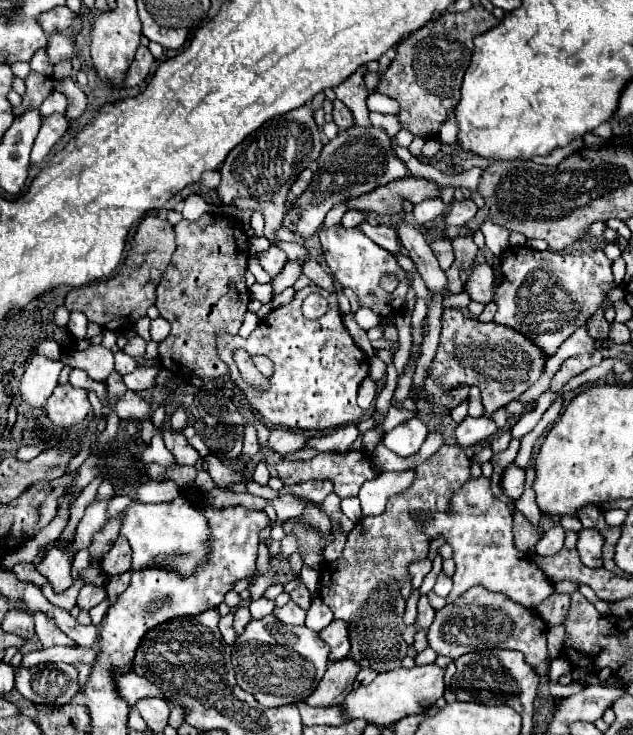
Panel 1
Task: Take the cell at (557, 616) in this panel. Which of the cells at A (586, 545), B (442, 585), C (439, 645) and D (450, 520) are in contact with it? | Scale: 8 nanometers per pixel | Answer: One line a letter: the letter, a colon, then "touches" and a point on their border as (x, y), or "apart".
A: apart
B: apart
C: touches (541, 619)
D: touches (544, 600)

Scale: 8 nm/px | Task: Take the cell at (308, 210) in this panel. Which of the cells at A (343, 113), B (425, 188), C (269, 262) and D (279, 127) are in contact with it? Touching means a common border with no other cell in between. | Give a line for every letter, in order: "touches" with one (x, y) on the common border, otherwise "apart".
A: touches (348, 128)
B: touches (376, 188)
C: apart
D: touches (319, 155)

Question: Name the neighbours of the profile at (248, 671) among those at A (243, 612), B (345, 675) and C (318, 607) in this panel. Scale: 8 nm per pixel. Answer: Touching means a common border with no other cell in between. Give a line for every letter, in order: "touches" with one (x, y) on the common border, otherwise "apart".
A: touches (244, 627)
B: touches (318, 682)
C: touches (310, 628)

